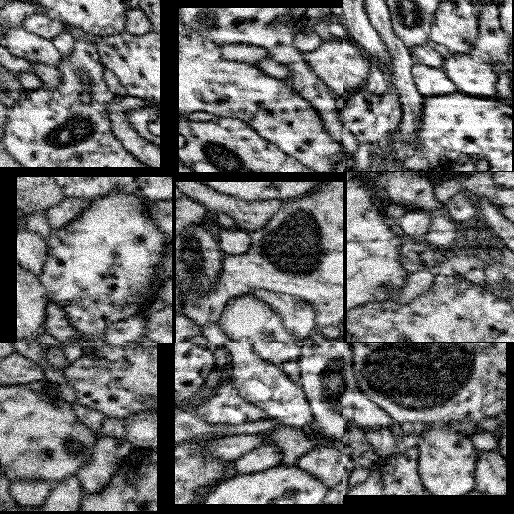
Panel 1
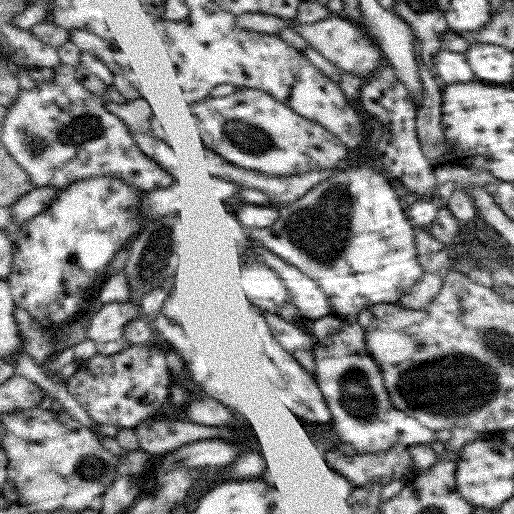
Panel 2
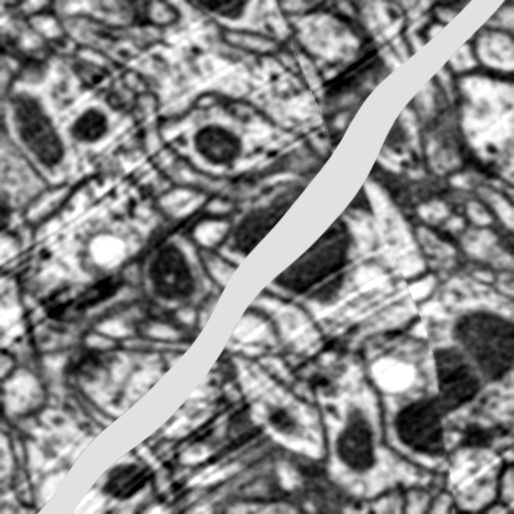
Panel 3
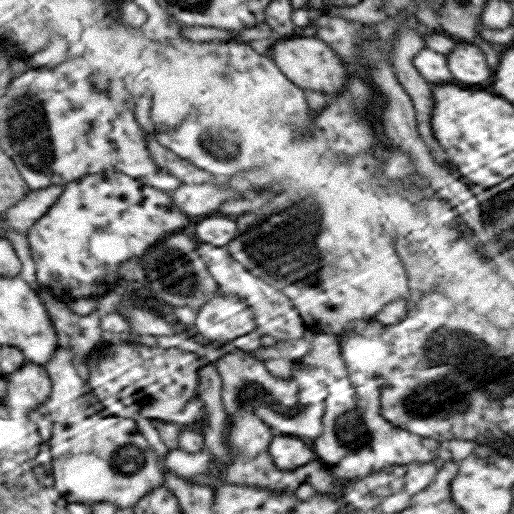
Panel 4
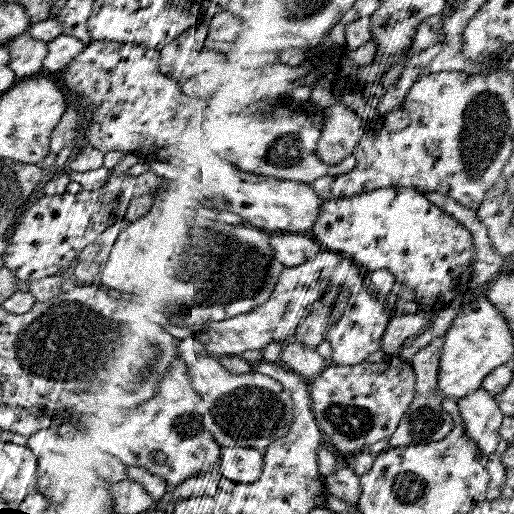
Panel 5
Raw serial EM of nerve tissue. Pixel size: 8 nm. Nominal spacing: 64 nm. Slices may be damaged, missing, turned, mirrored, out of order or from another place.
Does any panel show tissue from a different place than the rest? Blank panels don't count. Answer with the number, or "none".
none

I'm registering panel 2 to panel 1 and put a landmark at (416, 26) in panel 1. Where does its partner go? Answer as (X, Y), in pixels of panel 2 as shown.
(430, 9)

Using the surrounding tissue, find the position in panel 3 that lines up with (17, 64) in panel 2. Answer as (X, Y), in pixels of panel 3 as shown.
(10, 56)

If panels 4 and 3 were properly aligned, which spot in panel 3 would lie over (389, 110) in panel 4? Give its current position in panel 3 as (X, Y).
(423, 104)

